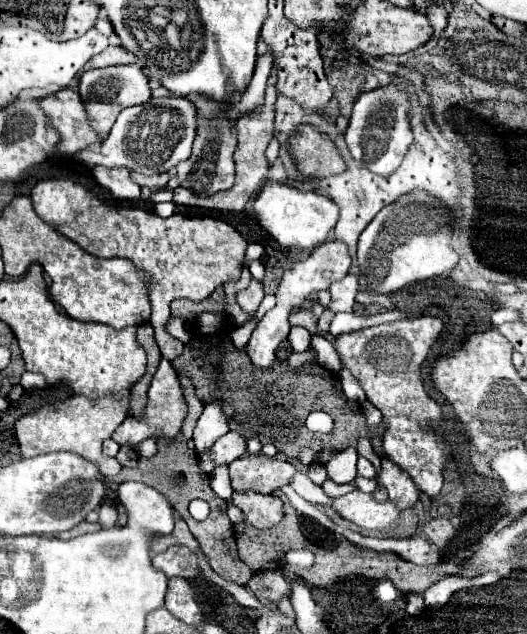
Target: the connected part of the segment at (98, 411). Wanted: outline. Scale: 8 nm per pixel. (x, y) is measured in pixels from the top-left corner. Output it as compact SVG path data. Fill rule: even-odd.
M72 396L64 402L46 404L36 414L26 414L16 422L16 438L20 444L20 452L24 458L34 458L48 452L74 452L88 462L94 462L102 476L116 476L120 472L120 462L116 458L108 458L102 452L104 438L110 438L116 426L126 418L126 406L122 402L110 402L104 398L102 402L90 402L82 396Z

